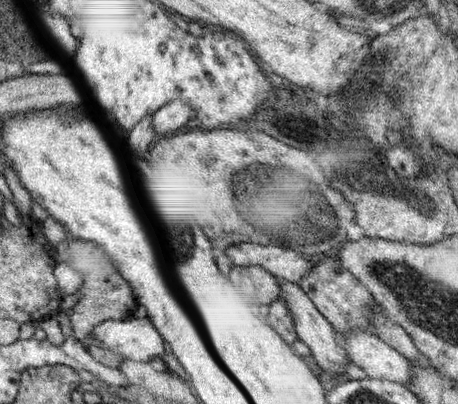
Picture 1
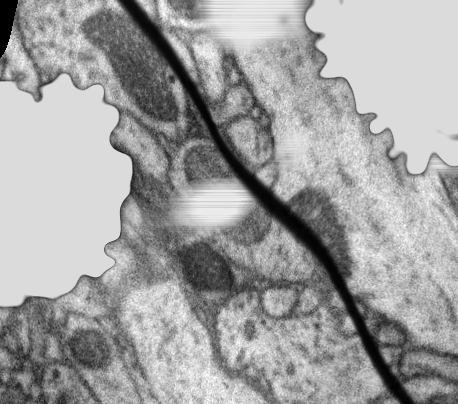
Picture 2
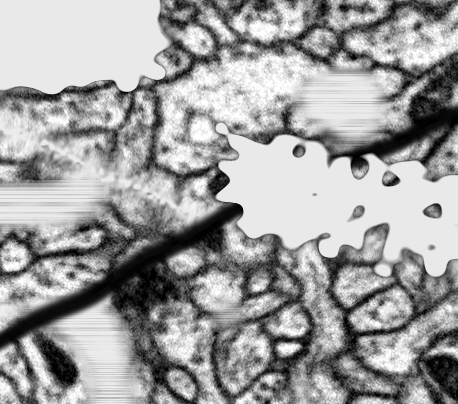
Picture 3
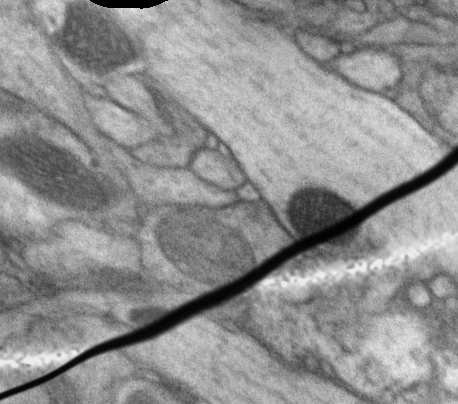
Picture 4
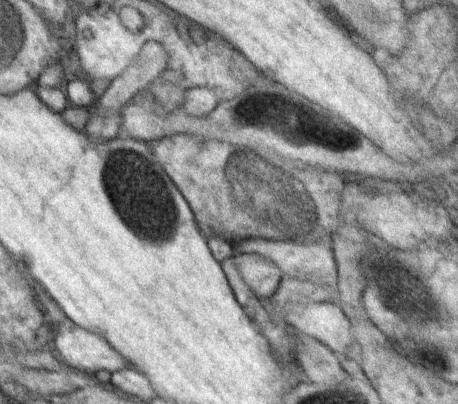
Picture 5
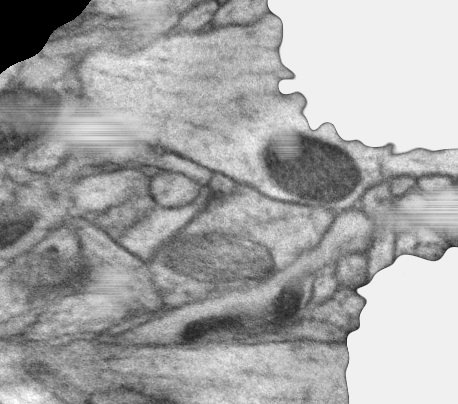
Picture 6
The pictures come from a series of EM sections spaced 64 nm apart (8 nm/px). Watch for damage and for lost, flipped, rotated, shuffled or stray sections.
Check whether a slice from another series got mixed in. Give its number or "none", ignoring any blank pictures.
3

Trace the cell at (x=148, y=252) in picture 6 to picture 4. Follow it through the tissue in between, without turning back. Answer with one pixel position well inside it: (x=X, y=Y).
(x=159, y=184)

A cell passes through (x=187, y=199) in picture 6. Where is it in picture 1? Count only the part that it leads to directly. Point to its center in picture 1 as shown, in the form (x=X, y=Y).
(x=259, y=285)

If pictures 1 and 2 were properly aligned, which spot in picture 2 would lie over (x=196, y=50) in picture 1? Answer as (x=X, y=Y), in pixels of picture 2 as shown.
(x=257, y=359)

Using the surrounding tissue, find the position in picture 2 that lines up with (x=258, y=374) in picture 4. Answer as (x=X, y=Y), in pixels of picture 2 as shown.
(x=198, y=362)

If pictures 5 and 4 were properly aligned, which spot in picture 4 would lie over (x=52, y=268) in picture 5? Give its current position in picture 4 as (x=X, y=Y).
(x=419, y=145)

